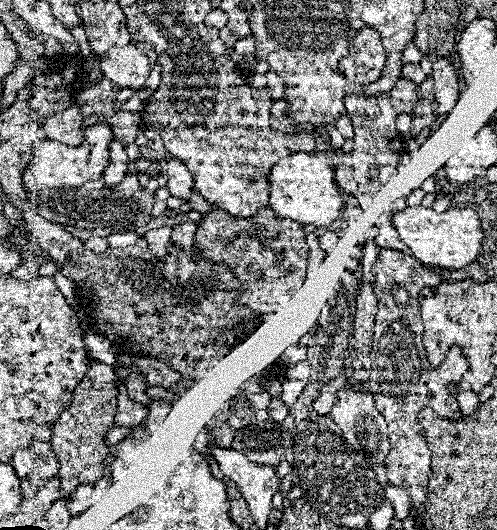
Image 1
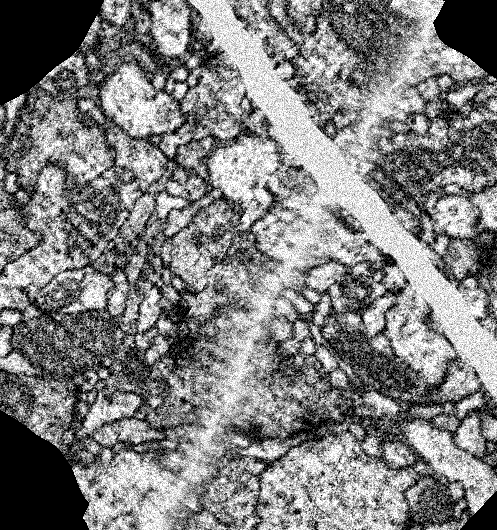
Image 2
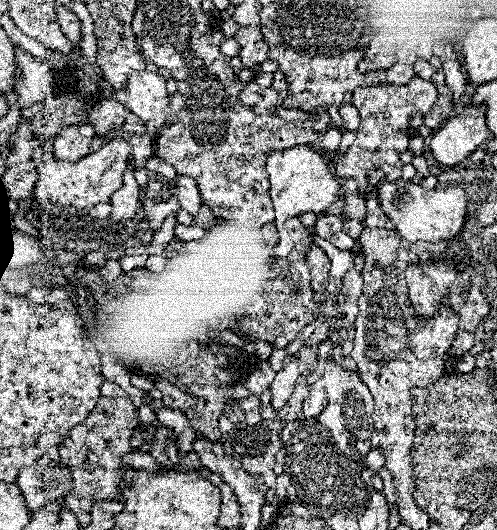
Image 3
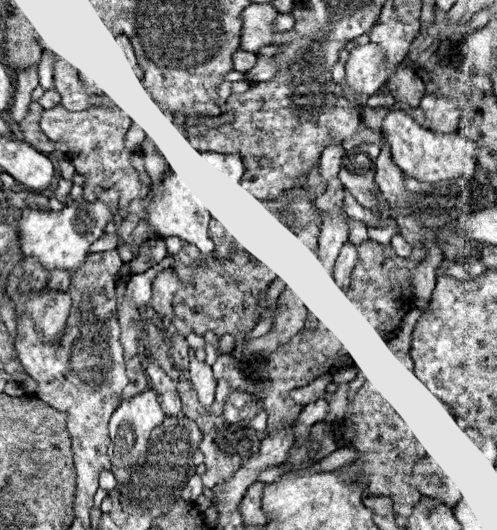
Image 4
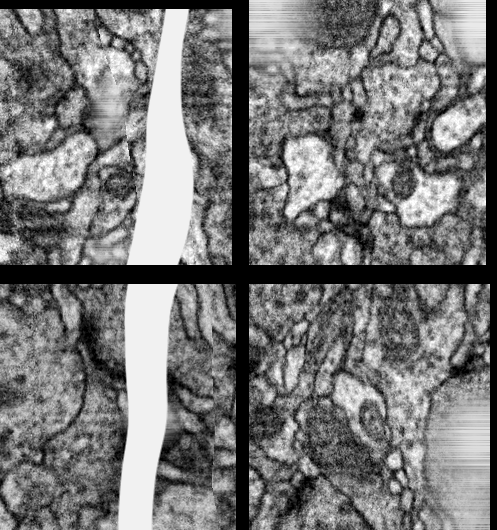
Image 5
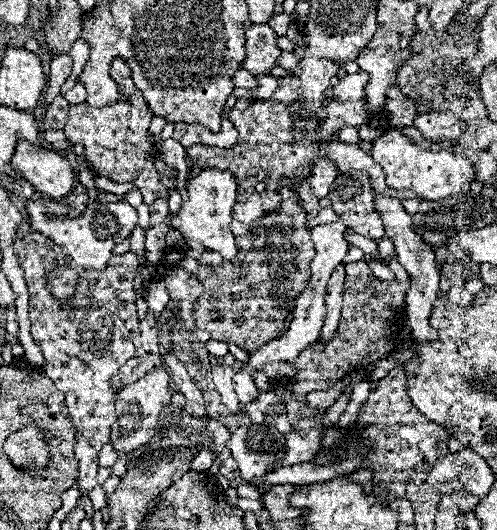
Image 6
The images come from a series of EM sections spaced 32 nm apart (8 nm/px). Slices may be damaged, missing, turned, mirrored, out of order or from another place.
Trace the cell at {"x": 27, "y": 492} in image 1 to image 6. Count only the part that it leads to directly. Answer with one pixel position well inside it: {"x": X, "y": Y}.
{"x": 463, "y": 471}

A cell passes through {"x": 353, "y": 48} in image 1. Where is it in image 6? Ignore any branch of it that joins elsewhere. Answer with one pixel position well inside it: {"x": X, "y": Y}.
{"x": 114, "y": 138}

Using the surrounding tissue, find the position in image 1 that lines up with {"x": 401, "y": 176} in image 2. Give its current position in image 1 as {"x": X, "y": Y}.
{"x": 193, "y": 75}

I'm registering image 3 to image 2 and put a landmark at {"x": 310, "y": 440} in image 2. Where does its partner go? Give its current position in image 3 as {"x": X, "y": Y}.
{"x": 90, "y": 337}

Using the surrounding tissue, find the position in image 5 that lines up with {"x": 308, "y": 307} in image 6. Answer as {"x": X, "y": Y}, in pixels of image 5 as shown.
{"x": 213, "y": 293}

